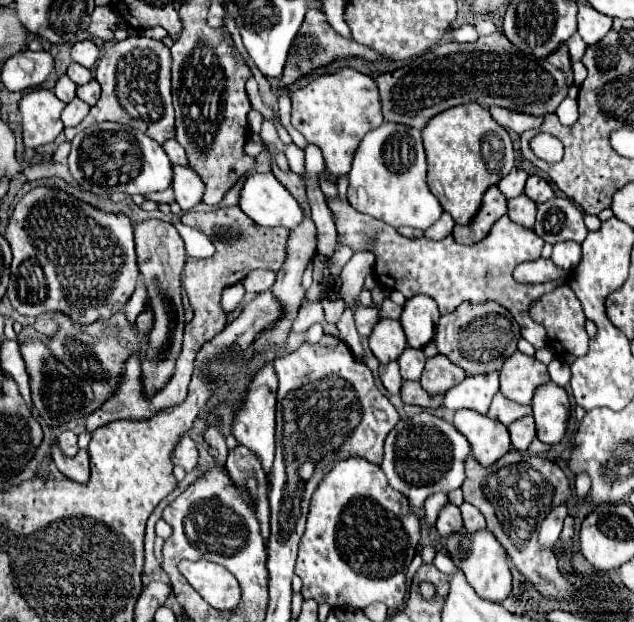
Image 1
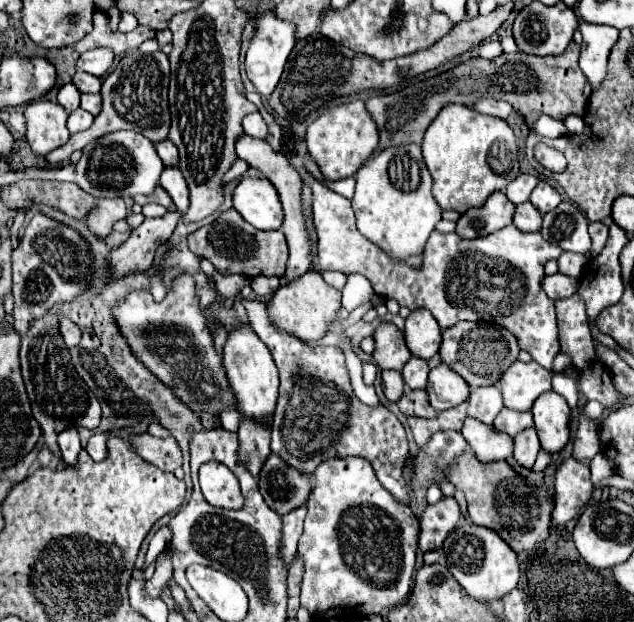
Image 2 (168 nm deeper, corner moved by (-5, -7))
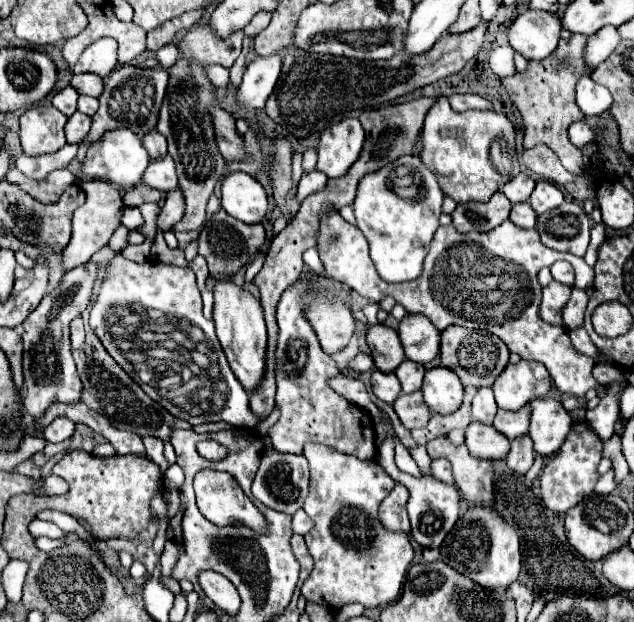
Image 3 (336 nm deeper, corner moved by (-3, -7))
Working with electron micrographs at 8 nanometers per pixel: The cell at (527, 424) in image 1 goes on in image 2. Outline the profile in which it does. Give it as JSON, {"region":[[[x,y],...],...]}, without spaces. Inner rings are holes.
{"region":[[[526,428],[514,436],[514,458],[518,464],[532,468],[538,450],[540,450],[540,442],[534,428]]]}

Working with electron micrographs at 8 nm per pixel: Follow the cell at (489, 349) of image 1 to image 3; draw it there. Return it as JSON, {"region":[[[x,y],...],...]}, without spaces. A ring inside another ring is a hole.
{"region":[[[448,326],[442,332],[442,344],[440,344],[442,366],[456,372],[464,386],[476,386],[476,388],[492,386],[494,380],[504,370],[504,366],[508,364],[508,356],[510,356],[510,352],[508,352],[506,344],[498,336],[492,336],[488,332],[466,330],[460,326]]]}

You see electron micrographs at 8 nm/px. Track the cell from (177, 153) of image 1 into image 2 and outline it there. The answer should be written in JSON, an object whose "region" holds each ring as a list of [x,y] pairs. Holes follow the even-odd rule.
{"region":[[[162,140],[156,144],[156,152],[166,166],[178,166],[178,148],[170,140]]]}

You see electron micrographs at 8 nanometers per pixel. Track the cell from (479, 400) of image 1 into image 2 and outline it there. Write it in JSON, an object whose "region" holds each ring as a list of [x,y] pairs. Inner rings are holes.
{"region":[[[484,386],[484,388],[476,388],[470,398],[468,398],[468,416],[484,422],[484,424],[492,424],[492,420],[496,418],[496,414],[502,410],[502,392],[496,386]]]}

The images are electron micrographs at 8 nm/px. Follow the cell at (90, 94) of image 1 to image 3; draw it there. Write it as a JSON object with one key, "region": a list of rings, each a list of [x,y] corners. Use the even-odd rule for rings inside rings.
{"region":[[[80,96],[80,98],[78,98],[78,110],[80,110],[82,114],[94,116],[96,110],[98,110],[98,100],[92,98],[92,96]]]}

